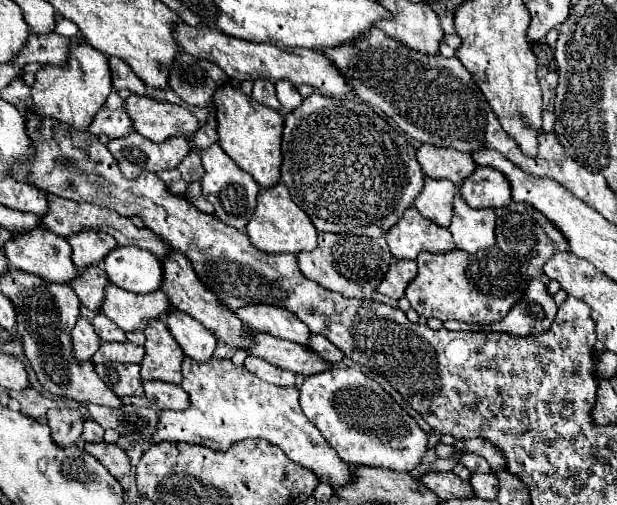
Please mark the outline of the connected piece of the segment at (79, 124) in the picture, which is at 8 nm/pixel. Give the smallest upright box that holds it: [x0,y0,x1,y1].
[32,43,112,131]

